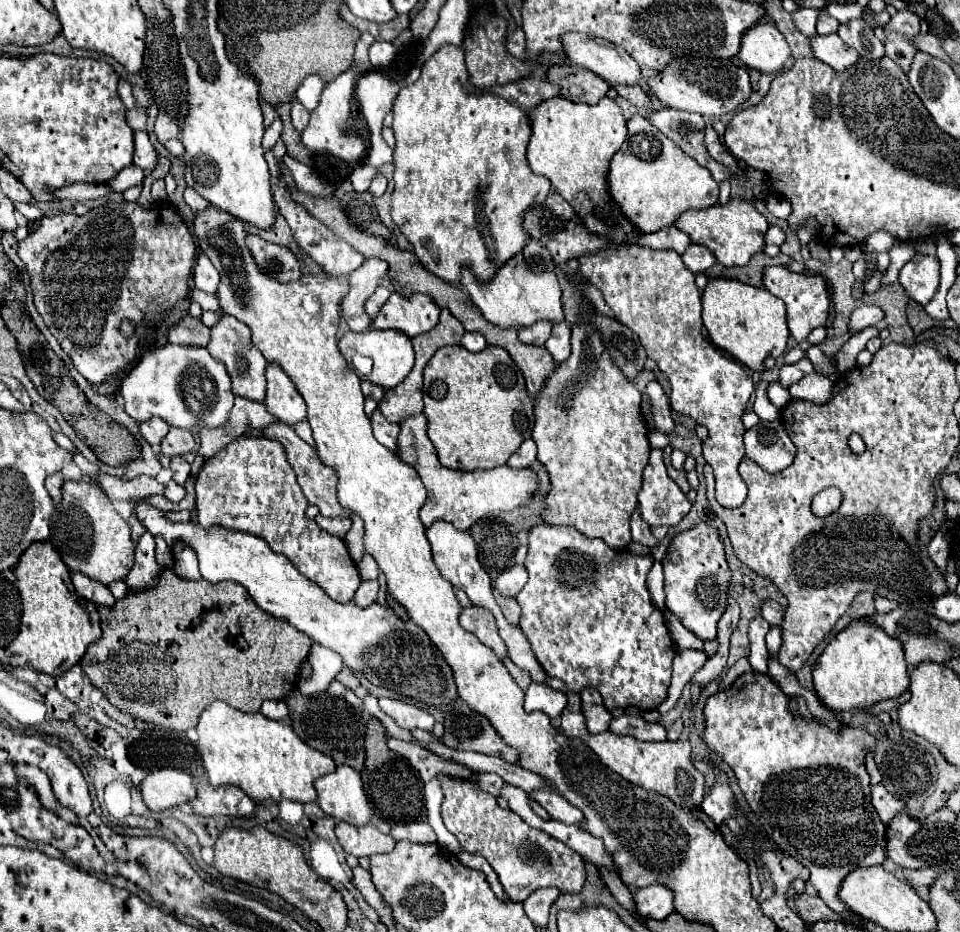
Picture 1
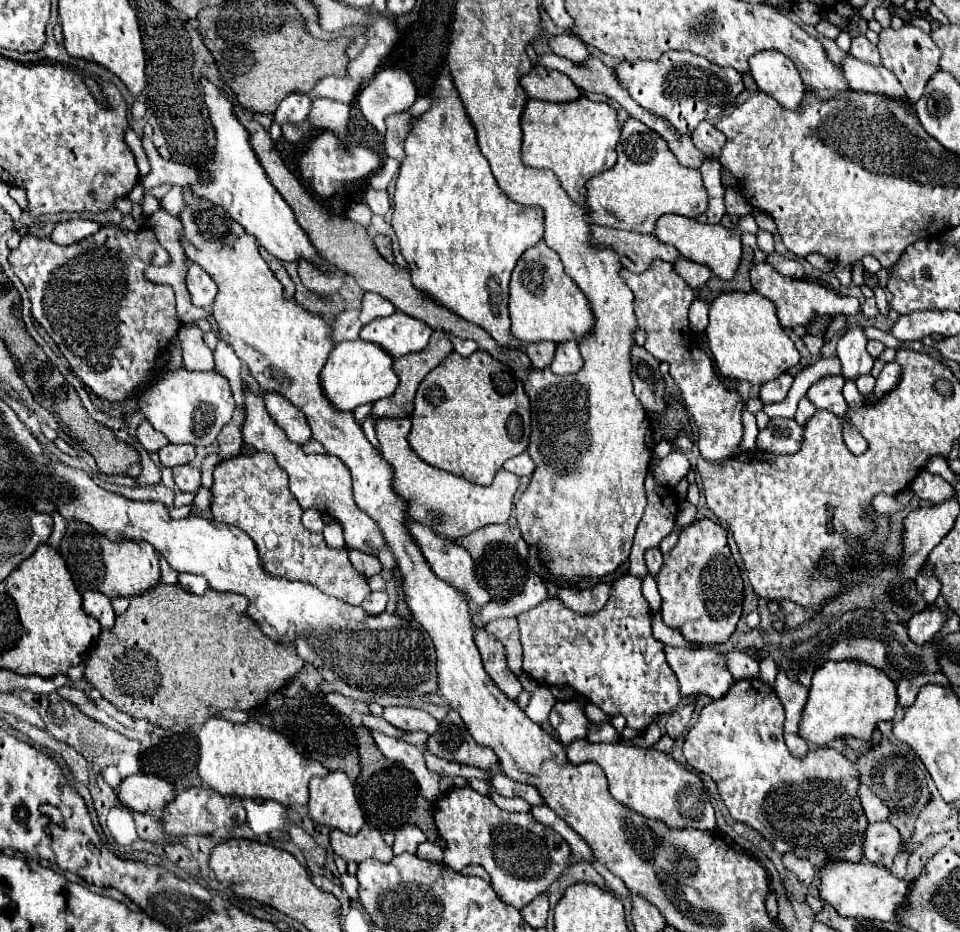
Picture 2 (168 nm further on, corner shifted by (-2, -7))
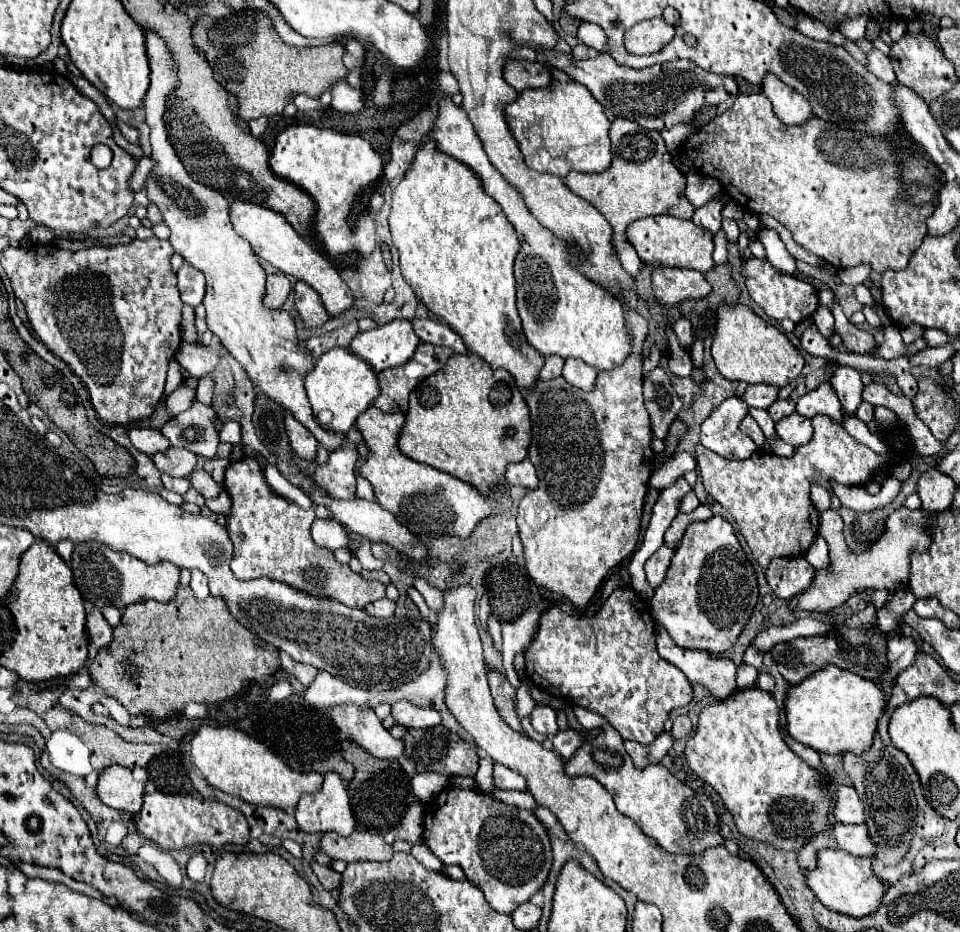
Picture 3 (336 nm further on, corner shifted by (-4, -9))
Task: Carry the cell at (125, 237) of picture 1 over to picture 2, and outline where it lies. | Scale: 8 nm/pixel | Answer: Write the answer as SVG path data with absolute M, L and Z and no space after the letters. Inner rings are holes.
M104 223L98 233L72 245L56 245L50 237L40 239L24 235L8 257L16 275L28 289L34 319L56 341L74 373L98 397L108 401L124 401L136 387L144 387L152 381L150 371L156 353L164 349L180 329L174 289L144 277L148 265L162 267L170 263L168 251L150 229L142 229L136 233L140 239L132 239L124 259L122 251L112 247L114 237L120 233L128 239L134 235L114 223ZM94 255L102 257L100 265L94 265ZM100 267L108 271L104 271L106 277L98 271Z

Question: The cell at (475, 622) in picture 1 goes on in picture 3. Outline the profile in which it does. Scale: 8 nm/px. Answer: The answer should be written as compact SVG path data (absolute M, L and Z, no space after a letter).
M490 671L488 673L488 683L490 683L490 691L492 691L492 699L494 699L494 705L500 713L500 717L518 733L524 733L522 725L520 725L520 719L514 711L514 693L516 689L508 683L508 679L504 675L500 675L498 671Z

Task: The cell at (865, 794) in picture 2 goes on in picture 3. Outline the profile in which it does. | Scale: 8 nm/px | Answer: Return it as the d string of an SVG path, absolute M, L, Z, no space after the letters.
M850 785L836 787L836 805L832 815L838 823L864 823L864 807L854 787Z

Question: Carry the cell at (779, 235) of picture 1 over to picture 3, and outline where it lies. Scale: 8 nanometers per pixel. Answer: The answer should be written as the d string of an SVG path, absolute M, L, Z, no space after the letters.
M762 229L760 235L758 235L758 241L764 245L766 257L770 259L770 263L772 263L776 269L780 269L780 271L784 271L784 273L788 273L788 275L794 275L794 273L796 273L796 259L786 251L786 247L784 247L784 243L780 241L780 237L778 237L776 231L772 231L772 229Z

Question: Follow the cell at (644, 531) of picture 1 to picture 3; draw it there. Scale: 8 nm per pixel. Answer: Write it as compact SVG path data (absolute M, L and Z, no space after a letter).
M662 545L648 561L646 561L646 579L650 583L652 589L656 589L662 581L664 575L670 567L670 559L672 559L672 549L668 545Z

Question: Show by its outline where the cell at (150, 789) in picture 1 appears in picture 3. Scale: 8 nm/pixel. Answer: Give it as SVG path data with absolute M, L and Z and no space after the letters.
M114 763L100 771L96 793L104 805L136 815L142 807L144 783L134 781L130 769Z

